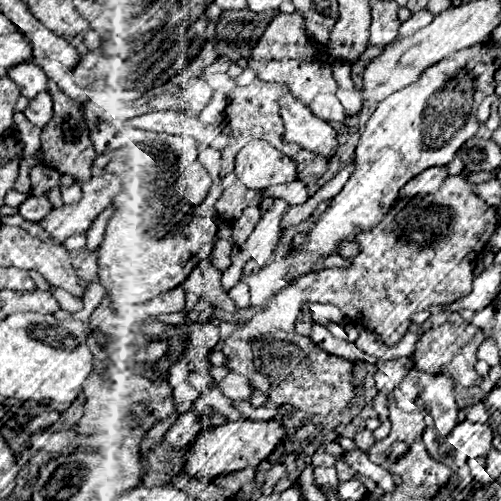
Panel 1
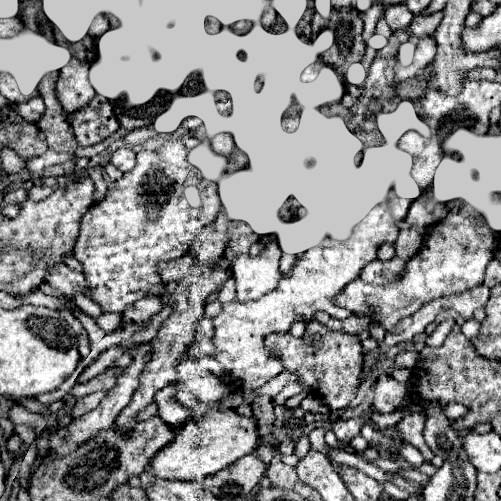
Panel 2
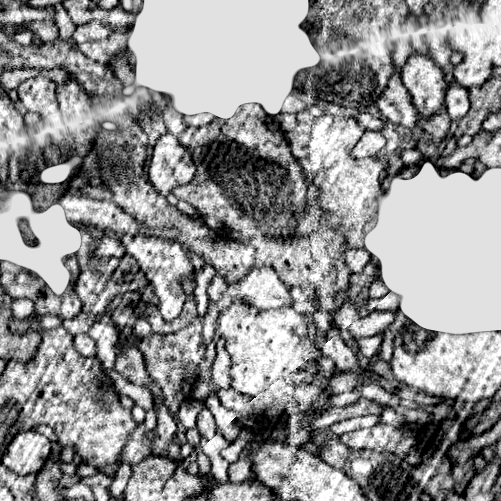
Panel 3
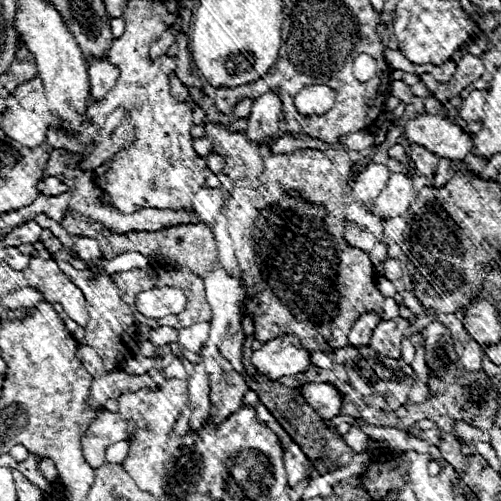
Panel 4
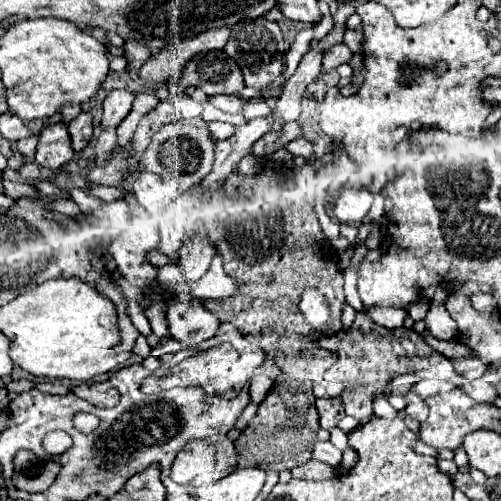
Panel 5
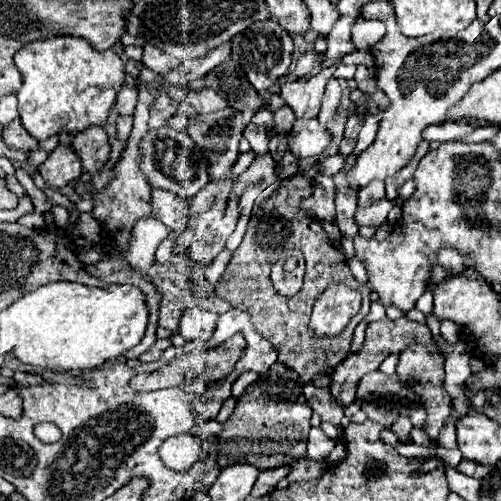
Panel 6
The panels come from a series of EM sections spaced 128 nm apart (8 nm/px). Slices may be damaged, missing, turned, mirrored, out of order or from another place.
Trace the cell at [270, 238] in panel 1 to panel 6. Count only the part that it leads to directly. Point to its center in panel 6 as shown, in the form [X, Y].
[196, 324]

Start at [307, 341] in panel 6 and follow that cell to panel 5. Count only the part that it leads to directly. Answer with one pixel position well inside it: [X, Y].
[265, 225]

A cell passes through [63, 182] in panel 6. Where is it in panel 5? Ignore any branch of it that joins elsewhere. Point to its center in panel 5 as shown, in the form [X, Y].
[55, 149]

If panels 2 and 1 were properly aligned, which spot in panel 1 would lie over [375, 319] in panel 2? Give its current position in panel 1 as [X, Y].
[358, 310]

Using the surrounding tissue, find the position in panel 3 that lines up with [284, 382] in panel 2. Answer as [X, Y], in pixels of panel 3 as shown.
[225, 384]

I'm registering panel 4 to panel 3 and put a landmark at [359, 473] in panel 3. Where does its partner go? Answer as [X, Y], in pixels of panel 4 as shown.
[94, 62]

